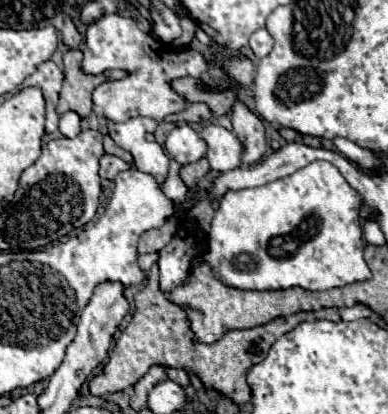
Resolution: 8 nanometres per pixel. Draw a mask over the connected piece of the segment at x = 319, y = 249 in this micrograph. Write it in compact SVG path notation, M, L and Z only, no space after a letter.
M311 164L297 170L293 176L265 186L229 190L221 198L219 210L211 222L203 260L211 264L215 276L223 284L241 290L289 290L299 286L307 292L323 292L343 288L353 282L365 282L371 278L371 270L363 260L365 240L359 208L359 194L331 164Z

